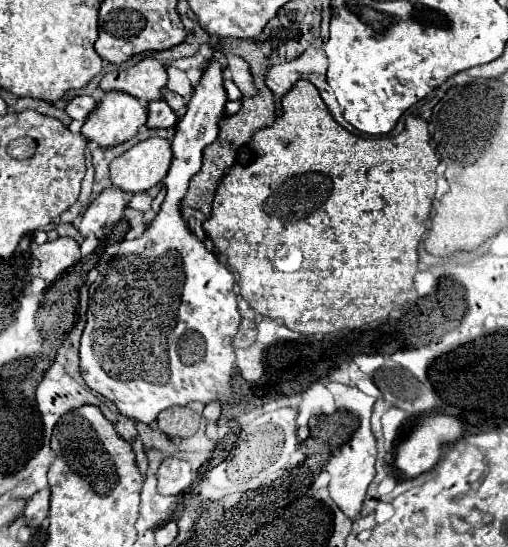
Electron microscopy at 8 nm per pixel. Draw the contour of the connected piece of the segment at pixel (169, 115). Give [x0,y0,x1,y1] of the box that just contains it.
[147,98,177,128]

